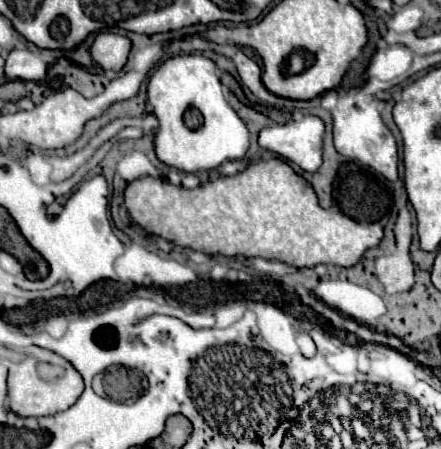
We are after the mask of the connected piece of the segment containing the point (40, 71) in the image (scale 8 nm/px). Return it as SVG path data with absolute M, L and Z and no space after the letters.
M12 49L4 65L8 79L22 81L46 81L46 69L46 63L28 49Z

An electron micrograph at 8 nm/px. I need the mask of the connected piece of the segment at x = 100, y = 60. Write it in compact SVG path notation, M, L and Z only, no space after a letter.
M100 33L96 35L92 45L92 59L104 71L118 73L126 65L130 49L132 49L132 41L128 37L114 35L114 33Z

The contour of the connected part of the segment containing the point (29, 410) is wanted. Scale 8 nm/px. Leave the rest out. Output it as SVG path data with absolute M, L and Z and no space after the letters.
M26 347L18 349L20 359L8 363L8 405L10 411L20 417L42 417L60 413L76 403L80 393L84 391L82 377L78 371L60 355L40 349L40 347Z

